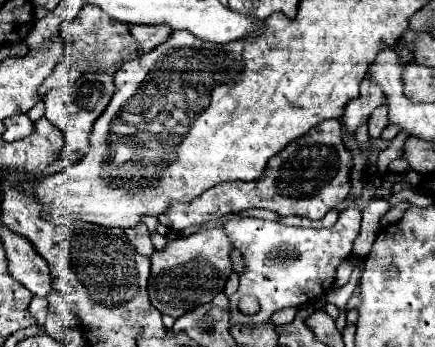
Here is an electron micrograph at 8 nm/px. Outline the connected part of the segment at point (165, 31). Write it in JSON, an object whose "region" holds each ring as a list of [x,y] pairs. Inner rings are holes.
{"region":[[[129,25],[129,33],[141,43],[139,53],[147,53],[149,49],[157,47],[161,41],[165,41],[171,33],[167,25]]]}

